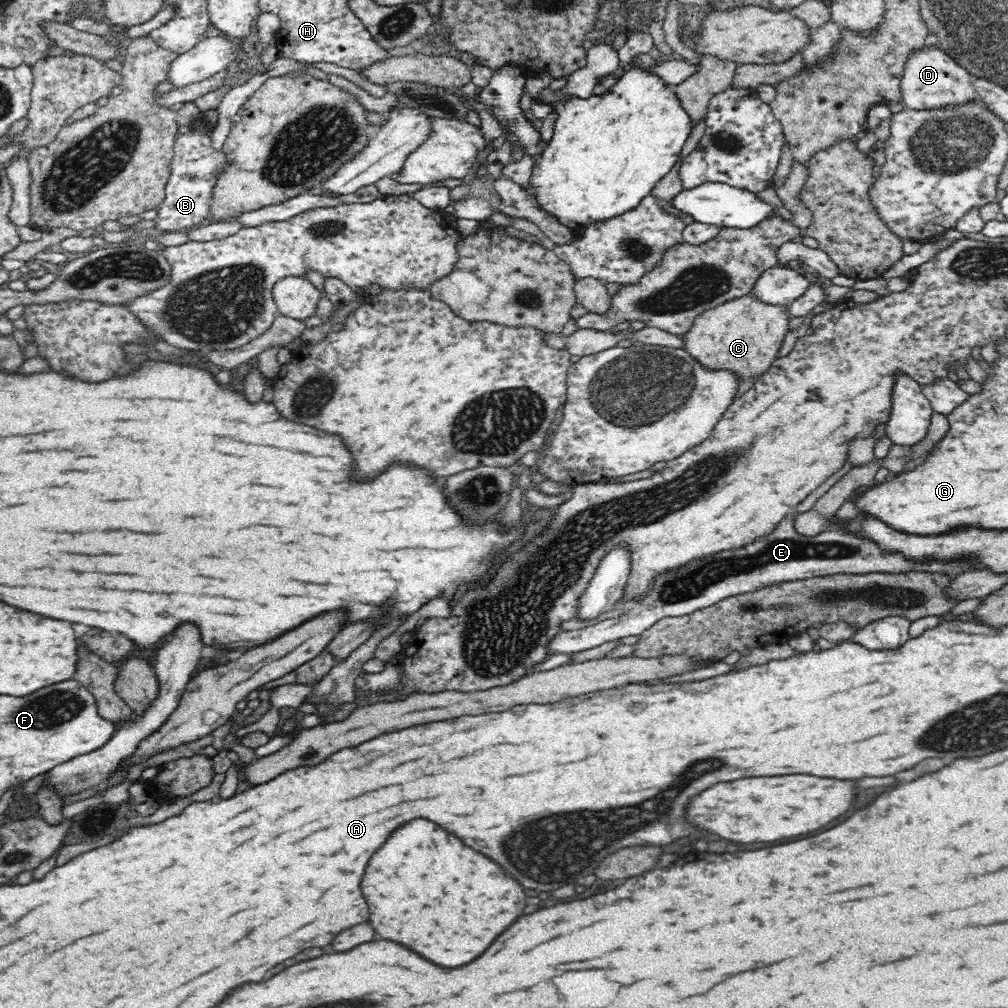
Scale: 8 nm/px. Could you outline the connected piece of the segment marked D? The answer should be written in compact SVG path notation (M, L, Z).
M939 45L914 49L905 60L904 72L900 77L901 102L906 109L929 109L957 105L979 98L971 84L972 75L954 57L946 54Z

